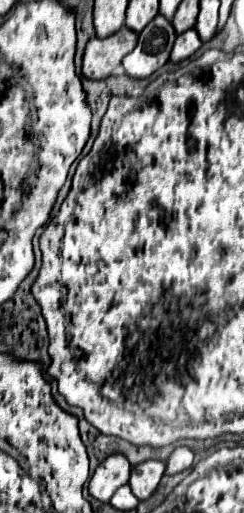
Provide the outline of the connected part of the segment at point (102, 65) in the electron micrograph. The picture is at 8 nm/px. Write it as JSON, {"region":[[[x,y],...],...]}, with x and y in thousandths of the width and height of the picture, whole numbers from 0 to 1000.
{"region":[[[500,51],[443,74],[377,74],[336,113],[336,144],[369,156],[443,152],[500,113],[557,90],[557,66]]]}

